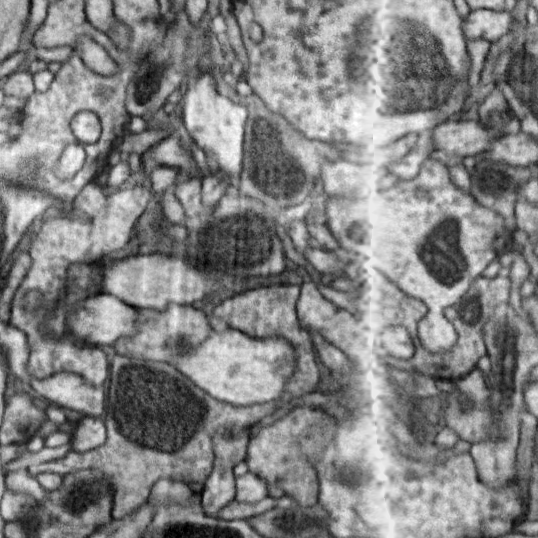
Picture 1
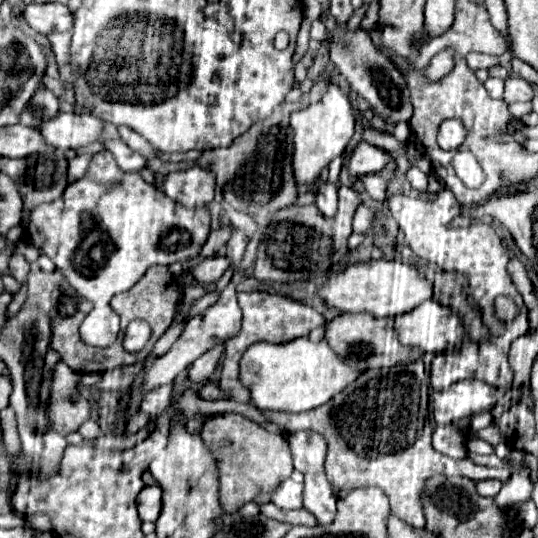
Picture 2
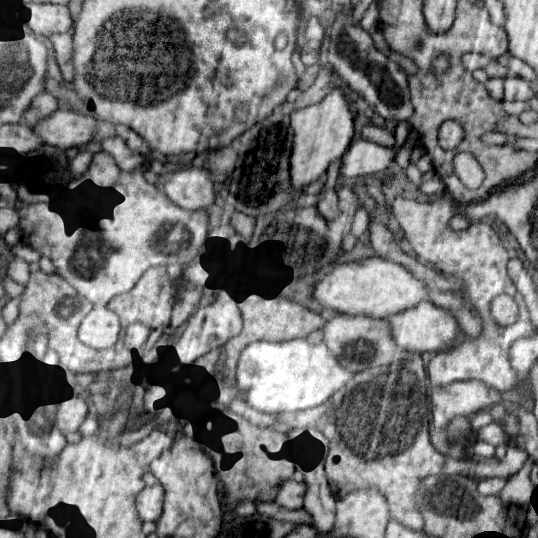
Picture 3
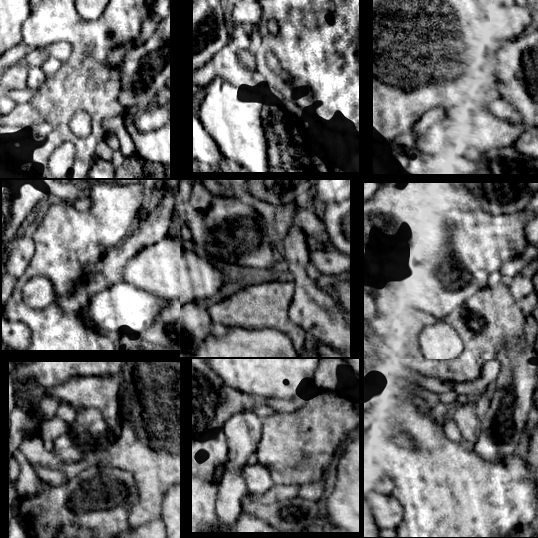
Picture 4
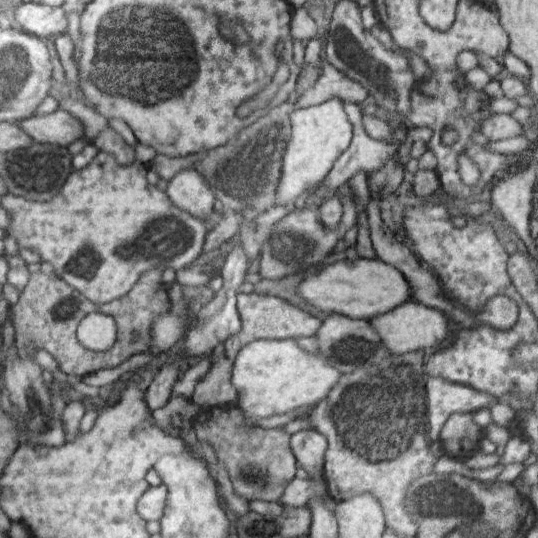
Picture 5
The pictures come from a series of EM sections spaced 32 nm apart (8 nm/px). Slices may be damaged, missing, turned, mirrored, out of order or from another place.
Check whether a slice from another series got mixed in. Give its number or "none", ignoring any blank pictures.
none

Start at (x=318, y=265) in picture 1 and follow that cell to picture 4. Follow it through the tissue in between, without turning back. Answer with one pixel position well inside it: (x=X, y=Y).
(x=327, y=262)

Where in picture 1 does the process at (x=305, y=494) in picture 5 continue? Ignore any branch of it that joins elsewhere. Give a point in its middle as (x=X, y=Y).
(x=249, y=489)

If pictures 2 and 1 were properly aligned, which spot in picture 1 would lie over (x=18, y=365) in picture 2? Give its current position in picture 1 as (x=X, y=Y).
(x=519, y=372)

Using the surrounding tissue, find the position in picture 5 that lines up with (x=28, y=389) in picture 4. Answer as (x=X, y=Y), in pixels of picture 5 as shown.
(x=520, y=395)

